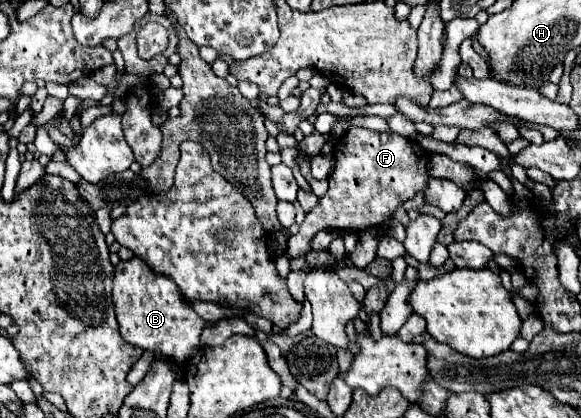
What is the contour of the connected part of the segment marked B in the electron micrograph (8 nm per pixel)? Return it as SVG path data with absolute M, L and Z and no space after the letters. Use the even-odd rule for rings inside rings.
M134 256L116 266L112 300L120 334L128 344L164 354L176 362L186 362L200 348L200 334L206 322L192 310L190 302L184 300L182 292L168 276L154 272L140 258Z

